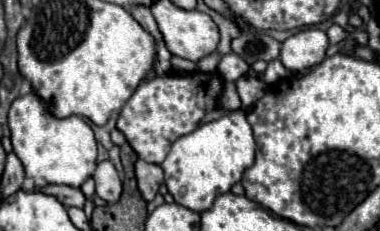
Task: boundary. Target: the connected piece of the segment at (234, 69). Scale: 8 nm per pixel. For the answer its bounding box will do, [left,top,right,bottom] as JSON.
[217,52,247,82]

